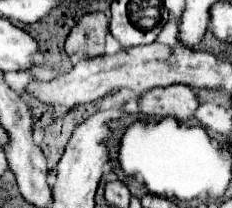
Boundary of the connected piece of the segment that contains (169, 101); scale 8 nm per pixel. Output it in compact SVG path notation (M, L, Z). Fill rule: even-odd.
M188 85L154 87L138 99L138 109L146 117L172 115L176 119L188 119L194 115L196 107L198 107L196 93Z

